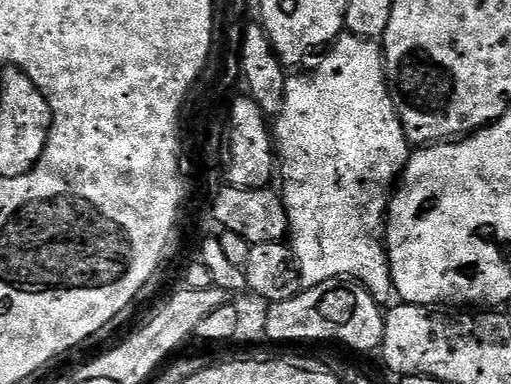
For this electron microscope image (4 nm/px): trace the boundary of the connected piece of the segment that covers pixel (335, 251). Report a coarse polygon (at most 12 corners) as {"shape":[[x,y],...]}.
{"shape":[[346,32],[272,122],[303,287],[395,297],[380,235],[412,146]]}

